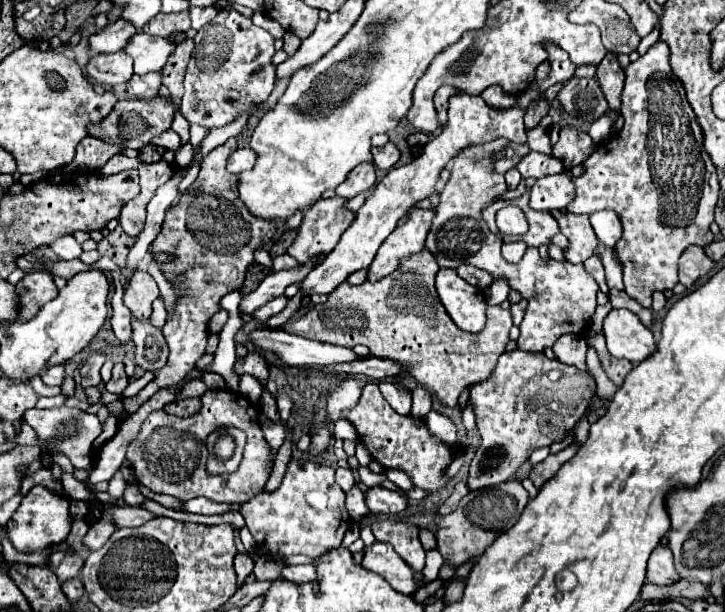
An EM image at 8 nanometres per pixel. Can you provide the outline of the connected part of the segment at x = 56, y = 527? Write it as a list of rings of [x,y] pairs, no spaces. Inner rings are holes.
[[[34,486],[22,498],[22,504],[18,506],[14,516],[10,518],[8,536],[10,536],[10,542],[14,544],[14,548],[18,552],[30,554],[30,552],[46,550],[46,548],[52,548],[54,544],[64,542],[68,532],[70,532],[70,524],[72,524],[70,500],[64,494],[52,494],[44,486]]]

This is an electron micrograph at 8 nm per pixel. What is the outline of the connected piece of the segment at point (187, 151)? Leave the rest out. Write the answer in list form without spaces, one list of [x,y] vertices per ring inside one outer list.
[[[188,142],[188,144],[184,144],[178,152],[176,152],[176,160],[174,160],[174,168],[186,168],[186,166],[190,166],[190,162],[192,162],[192,156],[194,156],[194,150],[192,150],[192,144]]]

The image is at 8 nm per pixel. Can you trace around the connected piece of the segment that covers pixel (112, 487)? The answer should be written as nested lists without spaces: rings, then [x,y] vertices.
[[[118,470],[118,474],[114,474],[114,478],[110,478],[110,480],[108,480],[108,494],[110,494],[110,500],[112,500],[112,502],[114,502],[114,500],[118,500],[118,498],[122,496],[124,488],[126,488],[124,476],[122,476],[122,472]]]

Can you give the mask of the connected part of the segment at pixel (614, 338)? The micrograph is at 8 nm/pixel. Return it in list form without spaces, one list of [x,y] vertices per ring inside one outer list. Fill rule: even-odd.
[[[610,310],[604,318],[604,338],[614,358],[640,364],[656,352],[654,334],[630,310]]]

